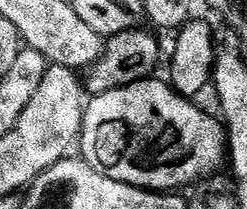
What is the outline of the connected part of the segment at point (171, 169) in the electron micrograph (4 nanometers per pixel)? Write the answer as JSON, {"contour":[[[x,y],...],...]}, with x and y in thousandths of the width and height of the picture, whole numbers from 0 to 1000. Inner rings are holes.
{"contour":[[[611,373],[603,383],[571,383],[547,402],[522,402],[498,421],[474,421],[449,440],[425,440],[401,459],[377,464],[344,502],[332,545],[332,646],[324,656],[324,708],[332,689],[328,761],[352,766],[393,823],[421,833],[437,852],[453,852],[470,871],[502,871],[518,890],[551,890],[555,900],[587,900],[599,919],[684,923],[692,909],[737,909],[749,880],[769,880],[802,837],[834,842],[846,823],[866,823],[883,804],[883,780],[903,780],[907,751],[923,727],[923,656],[907,627],[903,598],[879,569],[862,574],[834,536],[814,536],[798,517],[781,474],[757,469],[704,435],[668,378]]]}

